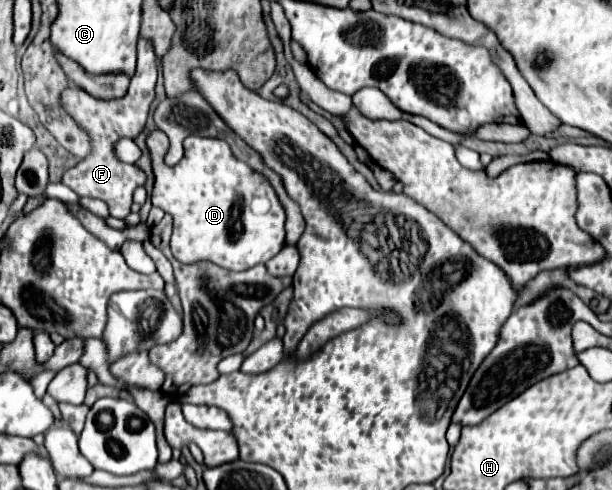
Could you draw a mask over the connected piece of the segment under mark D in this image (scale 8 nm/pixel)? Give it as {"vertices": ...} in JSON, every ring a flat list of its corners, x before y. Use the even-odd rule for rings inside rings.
{"vertices":[[160,129,148,133,146,145,156,177,150,199,154,207,160,207,174,219,170,247,180,263,210,261,228,271,244,271,272,259,284,247,286,215,274,189,260,173,238,161,228,143,190,135,184,141,184,157,176,167,162,163,168,143]]}

